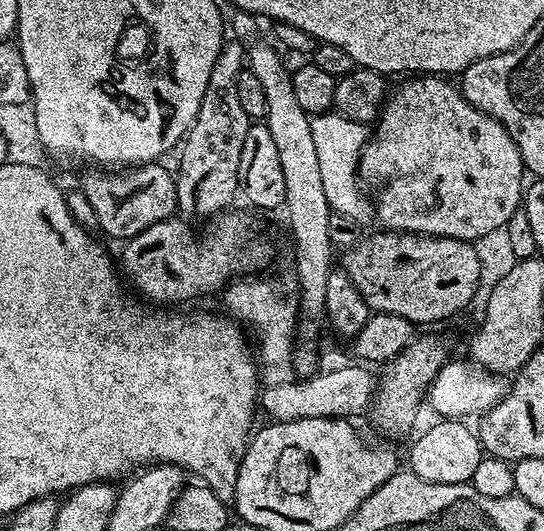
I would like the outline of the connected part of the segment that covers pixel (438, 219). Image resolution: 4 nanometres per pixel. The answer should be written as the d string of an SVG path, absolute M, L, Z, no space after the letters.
M425 75L424 77L409 77L397 88L392 88L391 94L386 98L379 116L379 122L372 132L371 138L361 151L361 166L359 175L366 184L381 183L381 192L375 195L375 219L378 219L380 226L386 231L400 231L407 235L434 235L435 237L451 237L452 239L464 239L466 241L478 241L484 235L489 235L492 231L500 232L505 226L505 222L515 213L523 203L523 182L521 178L526 178L525 163L521 159L517 146L507 133L507 129L495 117L475 109L464 97L460 90L453 87L448 78L435 75Z

